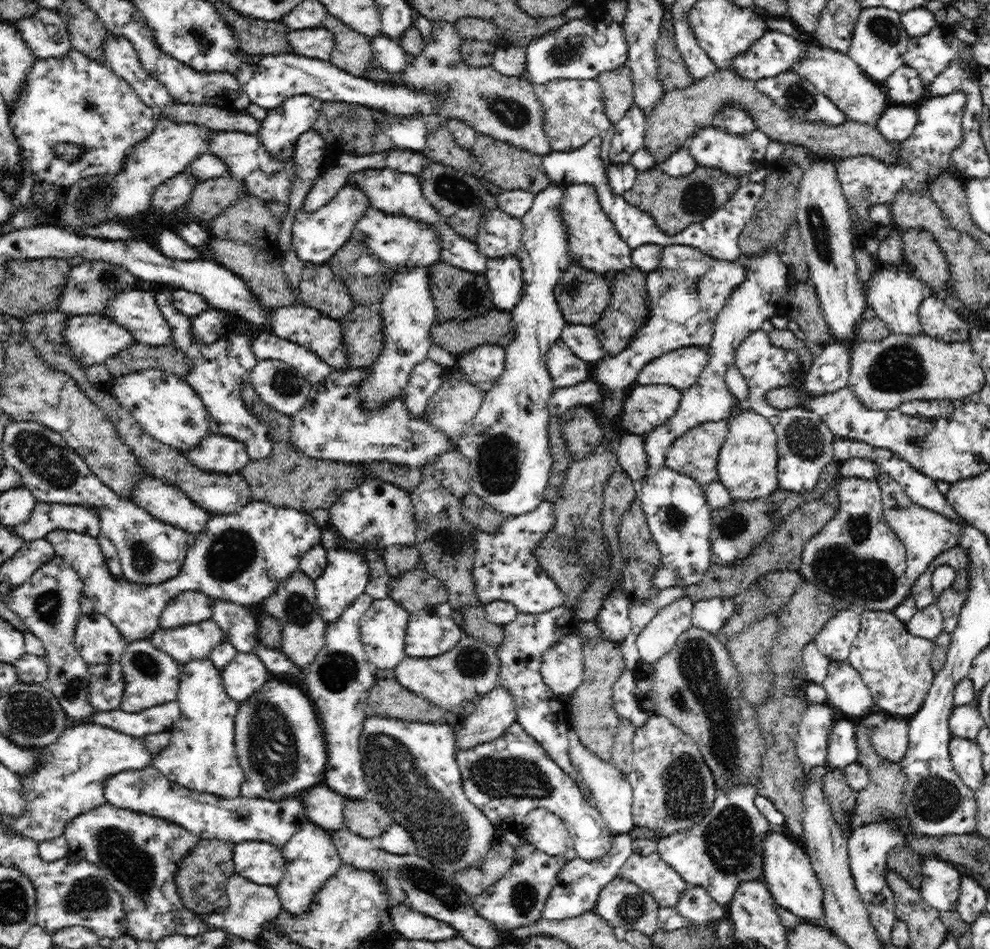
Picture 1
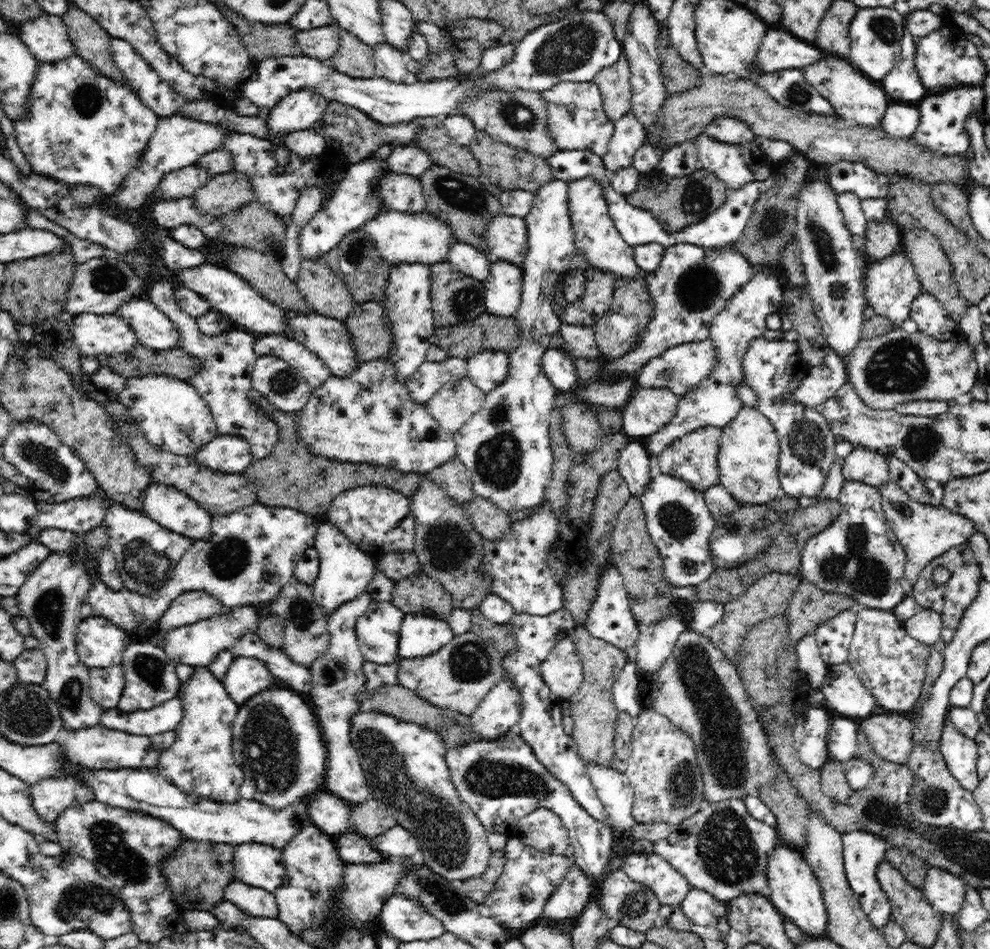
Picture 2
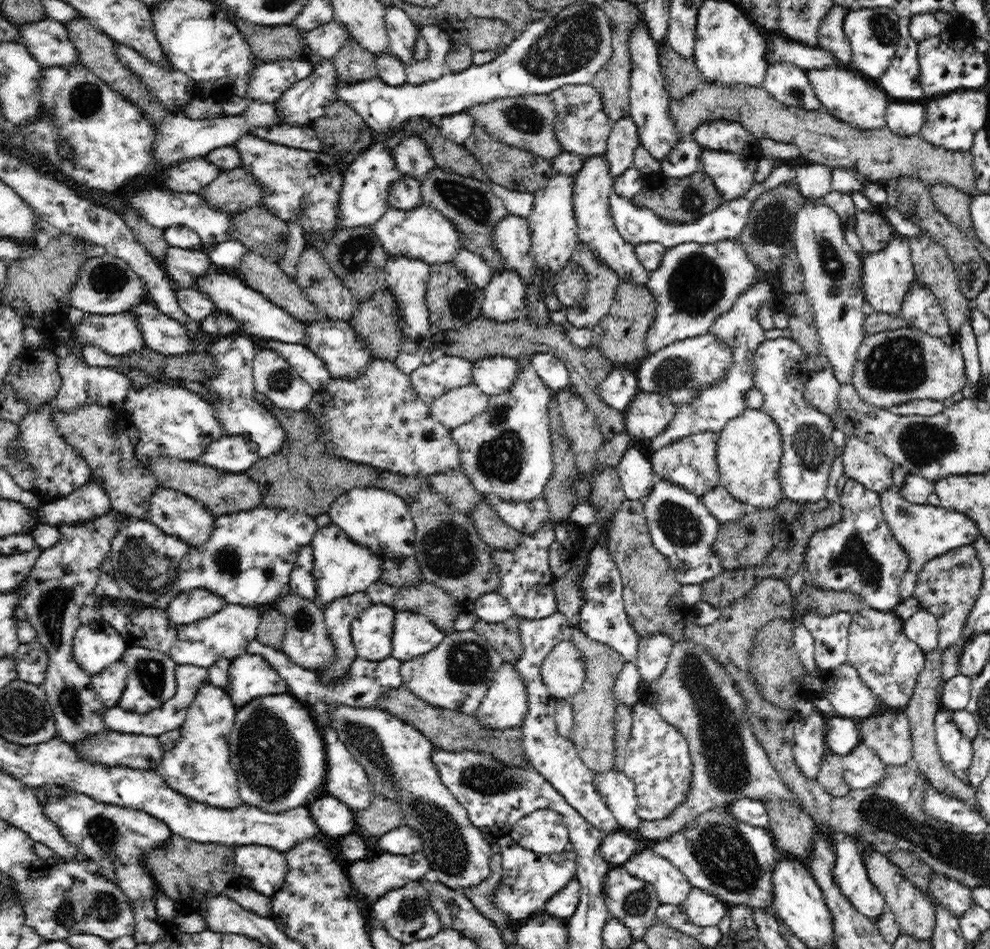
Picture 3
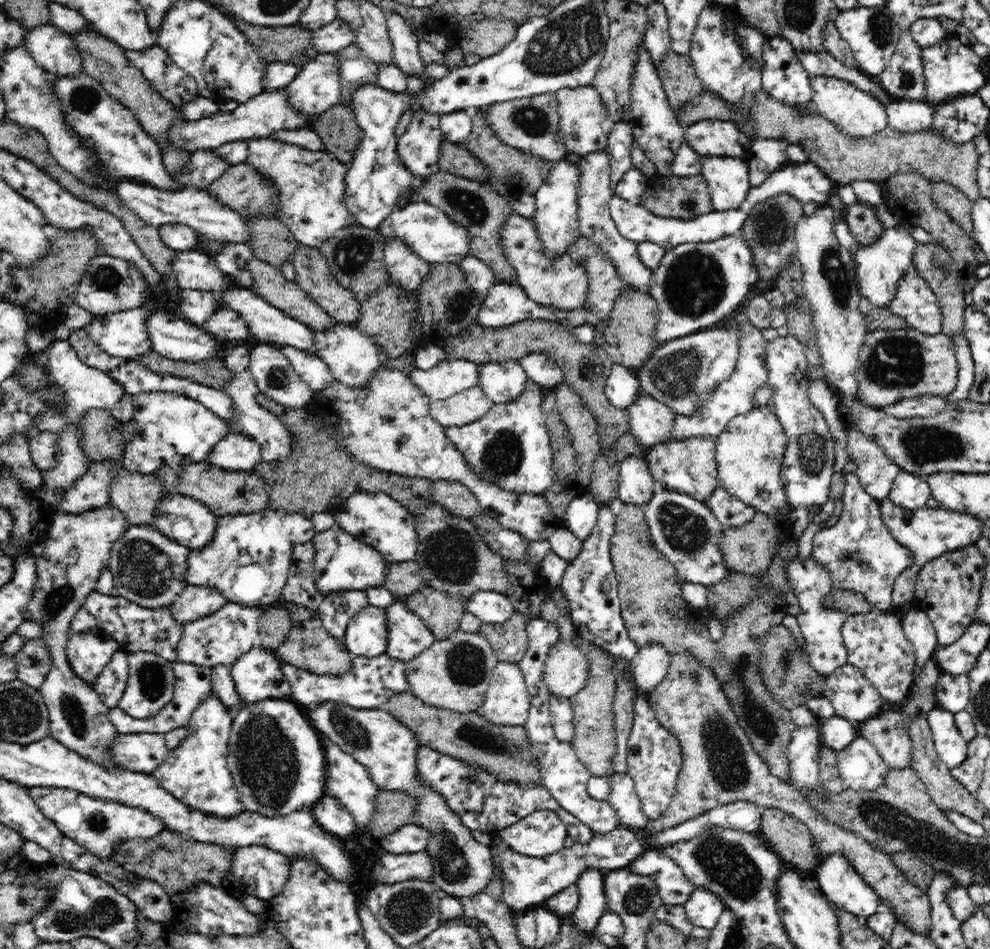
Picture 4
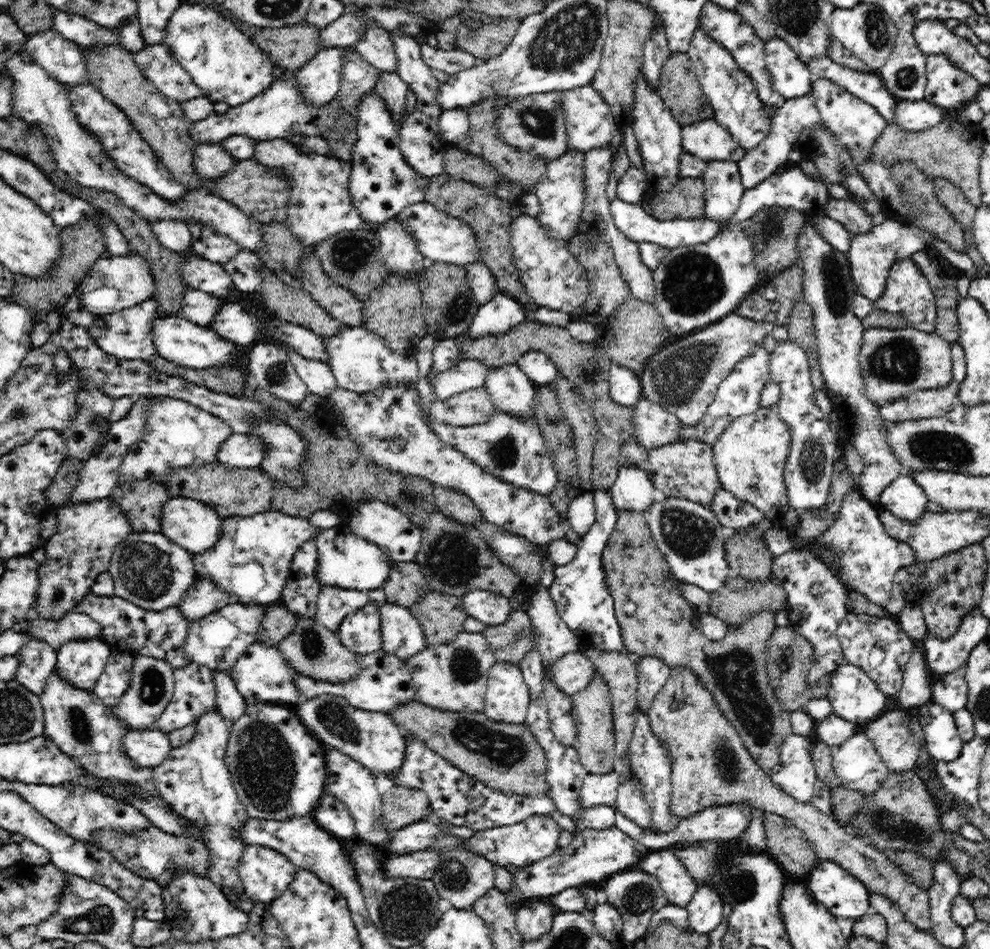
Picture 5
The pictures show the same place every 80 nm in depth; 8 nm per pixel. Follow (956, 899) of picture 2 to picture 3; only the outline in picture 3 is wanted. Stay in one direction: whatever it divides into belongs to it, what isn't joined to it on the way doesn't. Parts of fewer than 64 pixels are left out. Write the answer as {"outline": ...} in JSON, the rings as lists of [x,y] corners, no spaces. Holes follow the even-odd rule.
{"outline":[[[936,874],[932,876],[926,893],[934,904],[950,910],[958,919],[962,918],[973,904],[972,889]]]}

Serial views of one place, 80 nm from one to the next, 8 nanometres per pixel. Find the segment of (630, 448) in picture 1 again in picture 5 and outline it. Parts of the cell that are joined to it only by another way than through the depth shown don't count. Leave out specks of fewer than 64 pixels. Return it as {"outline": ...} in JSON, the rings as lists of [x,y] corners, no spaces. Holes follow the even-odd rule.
{"outline":[[[620,464],[619,473],[610,488],[616,510],[646,513],[658,496],[649,474],[640,466]]]}

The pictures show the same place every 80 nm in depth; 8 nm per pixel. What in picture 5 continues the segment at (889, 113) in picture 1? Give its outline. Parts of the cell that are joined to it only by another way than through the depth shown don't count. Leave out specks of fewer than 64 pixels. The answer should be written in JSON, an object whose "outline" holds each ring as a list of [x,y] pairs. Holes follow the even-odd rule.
{"outline":[[[898,100],[894,108],[894,123],[909,131],[921,131],[945,119],[945,111],[939,106],[926,101]]]}

